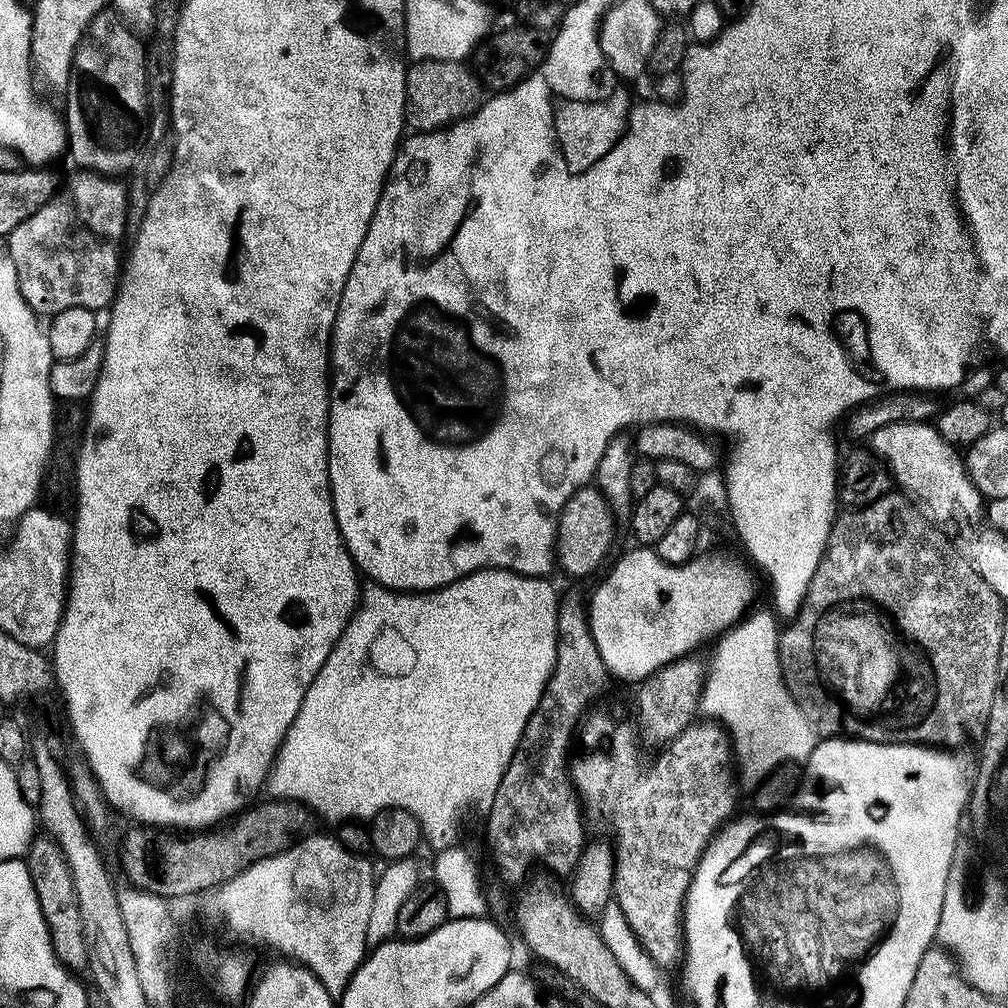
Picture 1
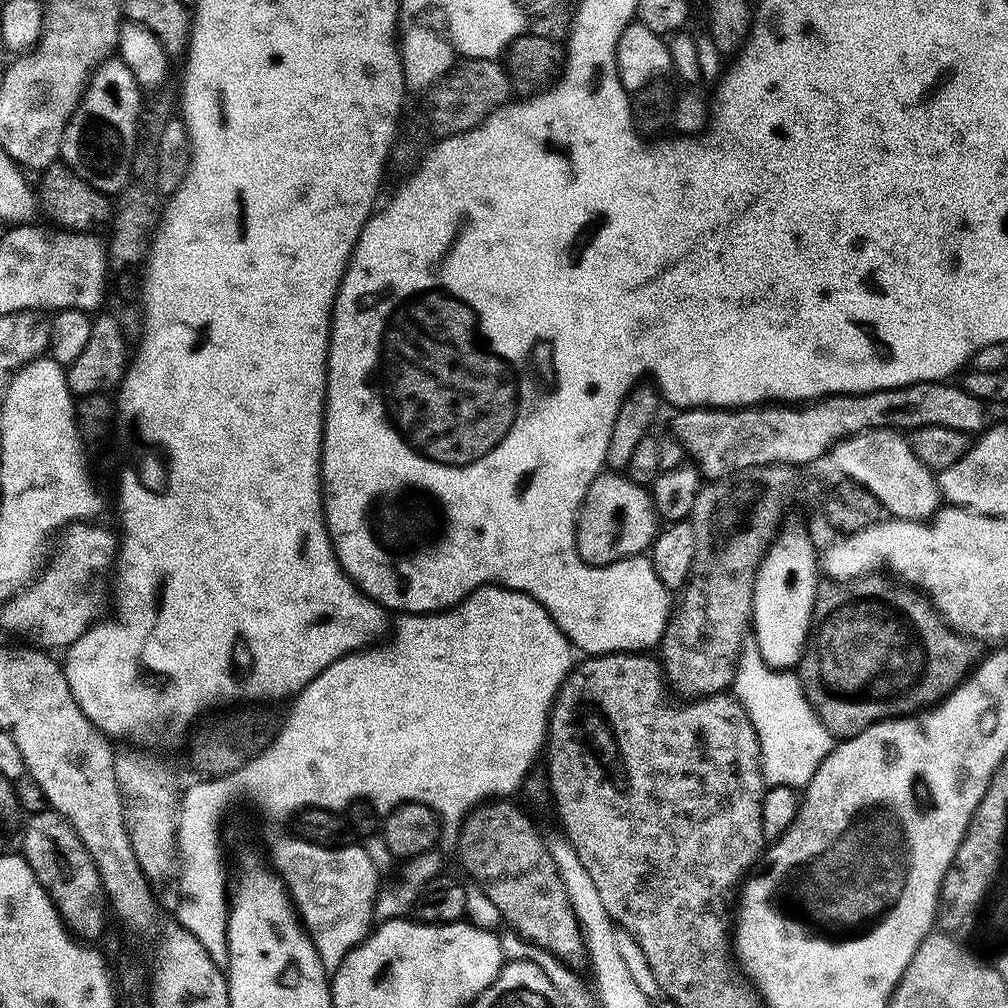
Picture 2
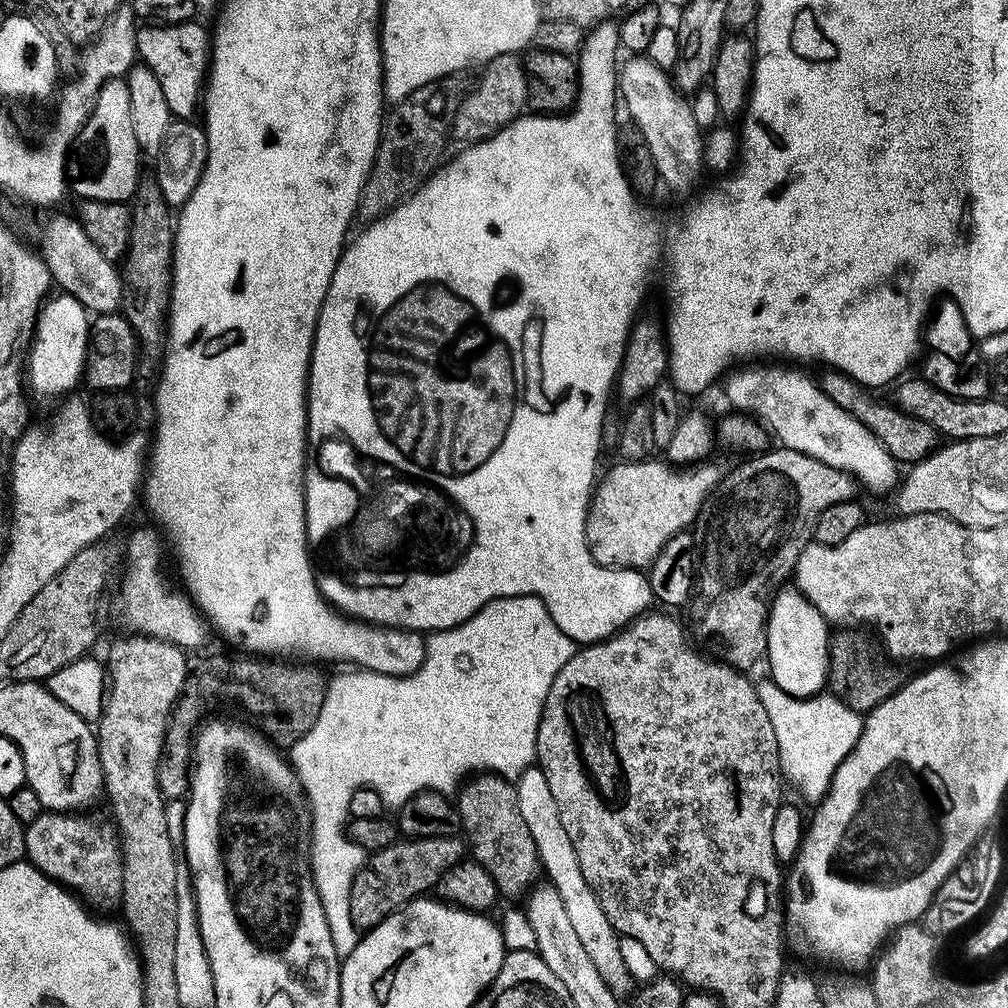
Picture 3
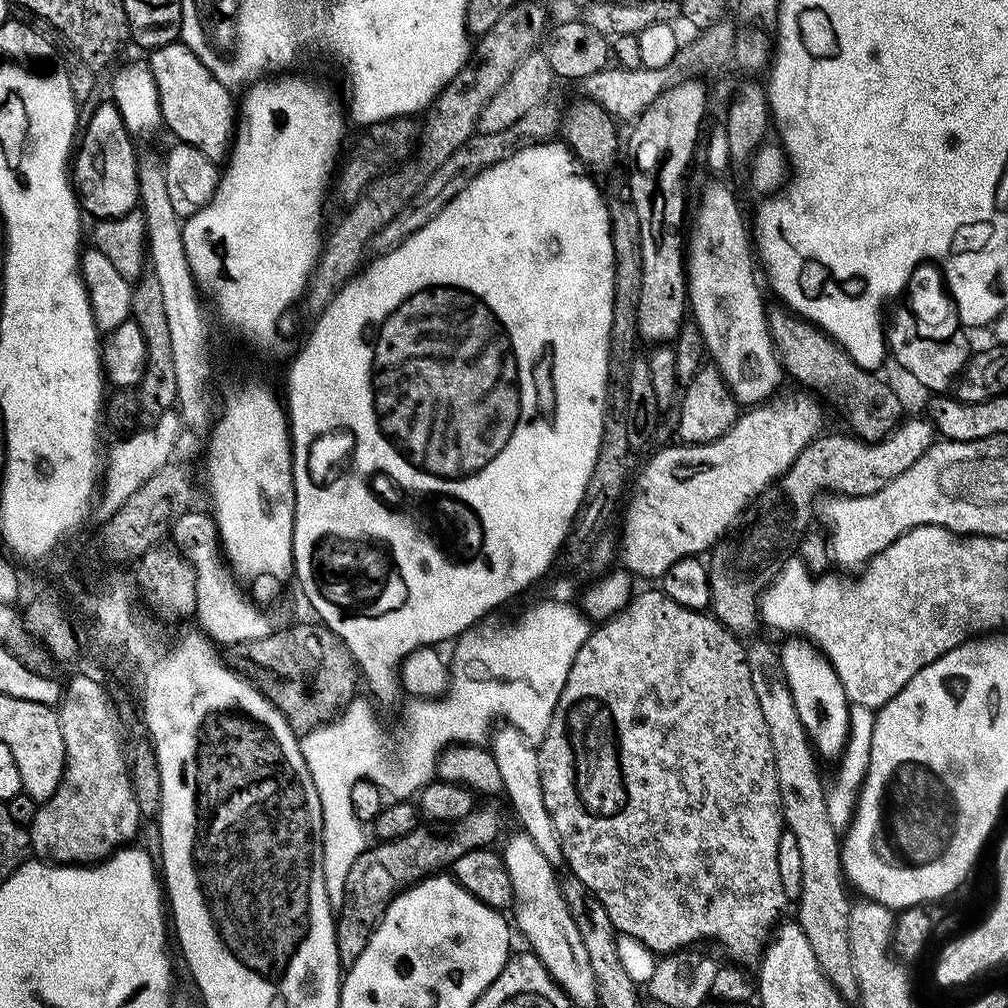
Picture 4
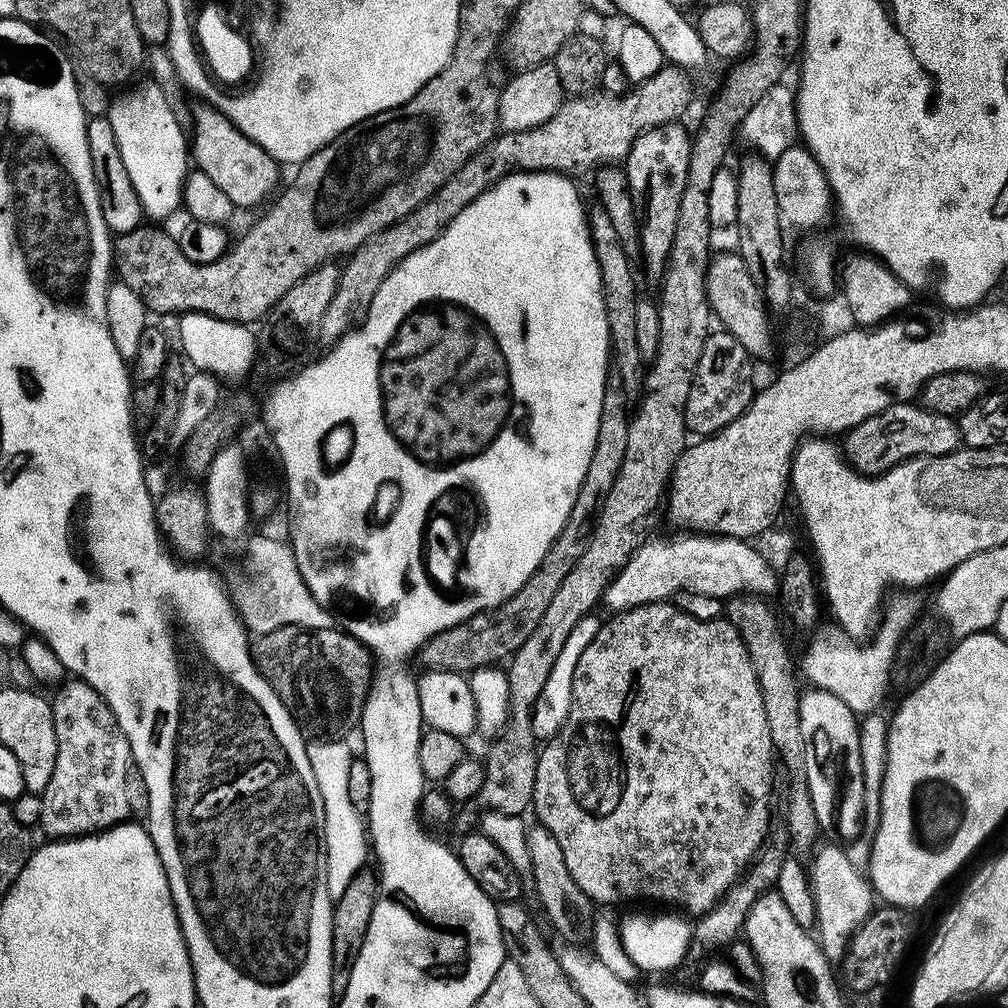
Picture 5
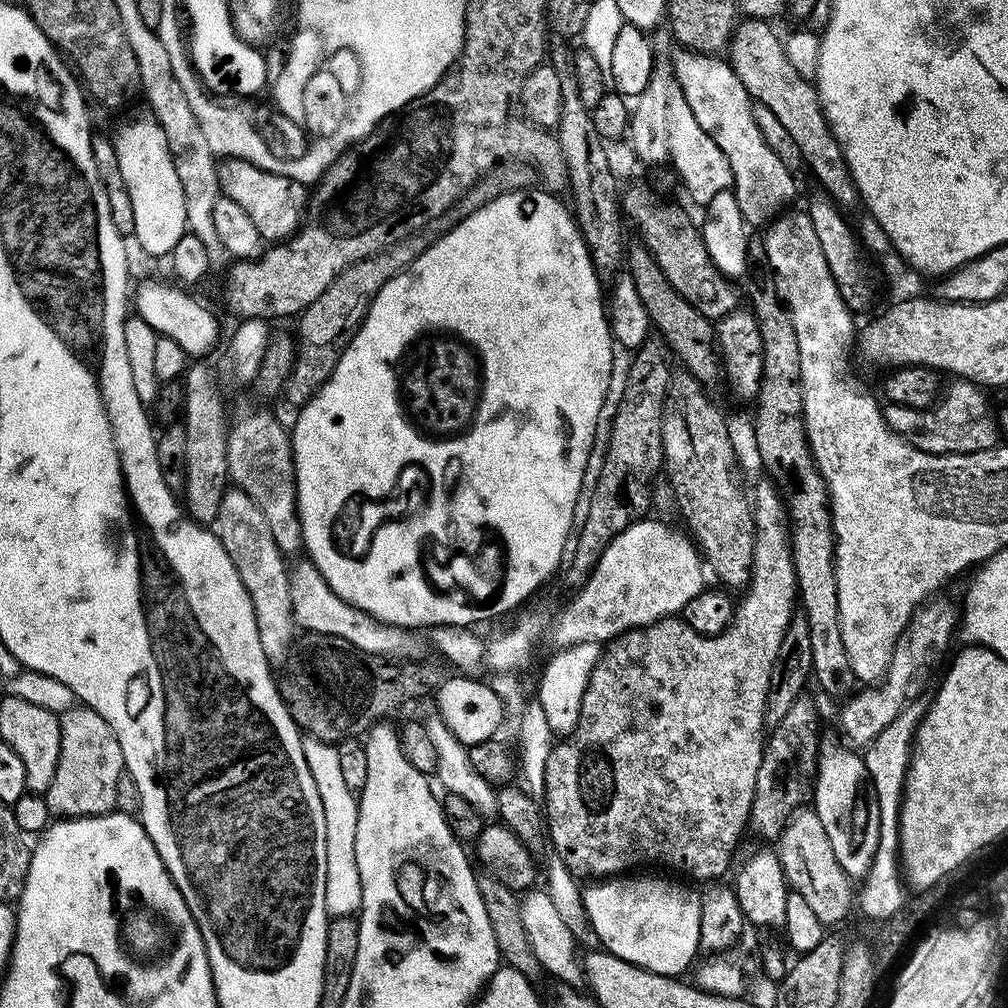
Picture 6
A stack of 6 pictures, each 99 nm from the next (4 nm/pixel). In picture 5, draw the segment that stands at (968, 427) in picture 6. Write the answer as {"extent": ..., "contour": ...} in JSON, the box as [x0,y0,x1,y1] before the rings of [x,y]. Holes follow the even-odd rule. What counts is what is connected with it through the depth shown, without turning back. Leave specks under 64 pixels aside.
{"extent":[842,402,962,476],"contour":[[[912,402],[891,404],[886,410],[866,418],[866,422],[854,426],[847,433],[846,439],[848,441],[842,444],[842,448],[846,453],[848,463],[853,465],[857,472],[866,476],[878,476],[881,472],[890,471],[896,464],[902,464],[906,460],[915,460],[918,456],[945,456],[956,451],[962,444],[960,425],[953,417],[928,412]]]}

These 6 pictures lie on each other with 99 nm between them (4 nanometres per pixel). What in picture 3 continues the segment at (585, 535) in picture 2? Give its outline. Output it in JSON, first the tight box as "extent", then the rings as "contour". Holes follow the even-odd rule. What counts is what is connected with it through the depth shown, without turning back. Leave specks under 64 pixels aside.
{"extent":[584,458,722,570],"contour":[[[649,458],[647,460],[639,460],[633,464],[627,462],[616,462],[616,465],[609,470],[608,473],[603,476],[602,479],[595,485],[594,491],[590,497],[590,503],[588,506],[588,516],[584,520],[584,533],[586,534],[586,542],[588,543],[588,549],[590,554],[594,558],[594,562],[598,562],[603,568],[634,568],[637,570],[647,570],[652,567],[652,563],[658,558],[658,554],[662,550],[662,546],[666,546],[666,542],[670,542],[670,538],[674,538],[674,534],[691,529],[692,523],[701,519],[702,513],[709,503],[710,497],[719,489],[720,481],[722,479],[722,471],[716,464],[710,464],[711,462],[699,462],[688,467],[680,466],[675,470],[673,465],[665,462],[663,459],[656,460],[657,458]]]}

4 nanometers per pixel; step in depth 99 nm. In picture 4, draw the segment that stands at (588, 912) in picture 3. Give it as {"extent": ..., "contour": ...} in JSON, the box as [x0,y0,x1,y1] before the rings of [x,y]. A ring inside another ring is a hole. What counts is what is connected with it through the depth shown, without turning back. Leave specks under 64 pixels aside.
{"extent":[490,723,562,866],"contour":[[[505,723],[503,727],[500,729],[497,727],[490,736],[490,741],[492,740],[490,751],[494,762],[498,762],[498,774],[502,774],[504,783],[503,795],[508,796],[513,810],[516,811],[516,820],[520,823],[517,825],[532,839],[534,846],[538,846],[538,850],[542,850],[542,854],[546,854],[546,858],[553,866],[559,865],[562,860],[560,839],[554,830],[554,822],[550,822],[550,814],[546,810],[546,804],[542,798],[538,751],[528,743],[527,738],[515,726]]]}

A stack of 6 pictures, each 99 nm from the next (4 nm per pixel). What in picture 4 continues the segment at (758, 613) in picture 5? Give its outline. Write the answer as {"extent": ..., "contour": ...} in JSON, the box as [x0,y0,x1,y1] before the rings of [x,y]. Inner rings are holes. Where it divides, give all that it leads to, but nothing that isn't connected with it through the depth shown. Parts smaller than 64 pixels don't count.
{"extent":[746,640,858,1002],"contour":[[[756,640],[752,645],[749,643],[746,651],[750,682],[754,682],[758,706],[762,706],[762,718],[766,718],[766,730],[770,730],[770,746],[774,746],[780,811],[784,814],[787,831],[792,832],[798,842],[798,854],[802,854],[802,886],[795,901],[794,920],[806,934],[806,942],[810,942],[810,950],[814,950],[814,958],[818,958],[818,966],[826,978],[845,1001],[852,1002],[857,999],[858,989],[848,937],[850,903],[844,893],[846,881],[840,867],[842,840],[829,821],[826,787],[816,769],[818,758],[808,739],[808,731],[802,726],[802,718],[798,718],[798,706],[794,706],[794,696],[790,694],[790,686],[780,665],[779,651],[764,640]]]}

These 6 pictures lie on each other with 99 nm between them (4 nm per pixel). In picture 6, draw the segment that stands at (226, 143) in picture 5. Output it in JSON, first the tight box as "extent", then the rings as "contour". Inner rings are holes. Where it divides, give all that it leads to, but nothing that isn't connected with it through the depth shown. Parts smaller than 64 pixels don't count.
{"extent":[218,158,310,242],"contour":[[[237,158],[221,159],[218,167],[222,195],[246,210],[246,218],[250,218],[253,228],[260,231],[261,241],[283,242],[296,233],[310,200],[310,192],[305,185]]]}

